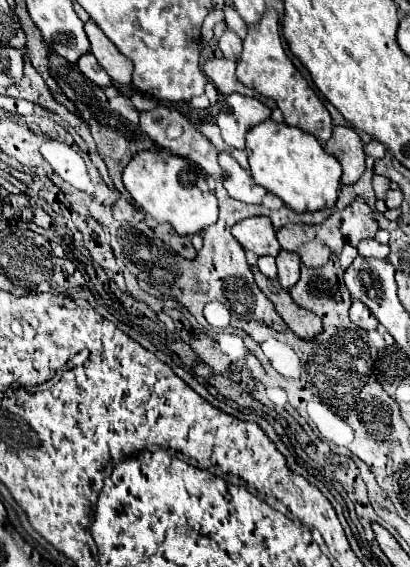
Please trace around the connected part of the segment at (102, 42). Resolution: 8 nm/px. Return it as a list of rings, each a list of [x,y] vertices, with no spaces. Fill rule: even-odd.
[[[93,21],[85,23],[85,33],[91,43],[91,53],[97,57],[99,65],[109,73],[109,77],[123,85],[131,85],[131,61],[119,53],[119,49],[105,37],[105,33]]]

